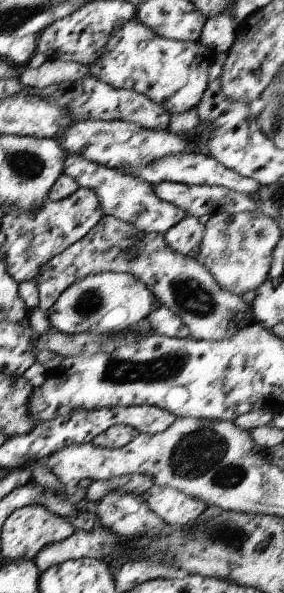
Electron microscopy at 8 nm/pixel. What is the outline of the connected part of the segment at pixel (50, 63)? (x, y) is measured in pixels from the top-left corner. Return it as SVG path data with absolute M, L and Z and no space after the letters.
M48 58L38 68L25 66L20 71L19 80L31 88L45 88L73 82L88 74L89 70L85 65Z

